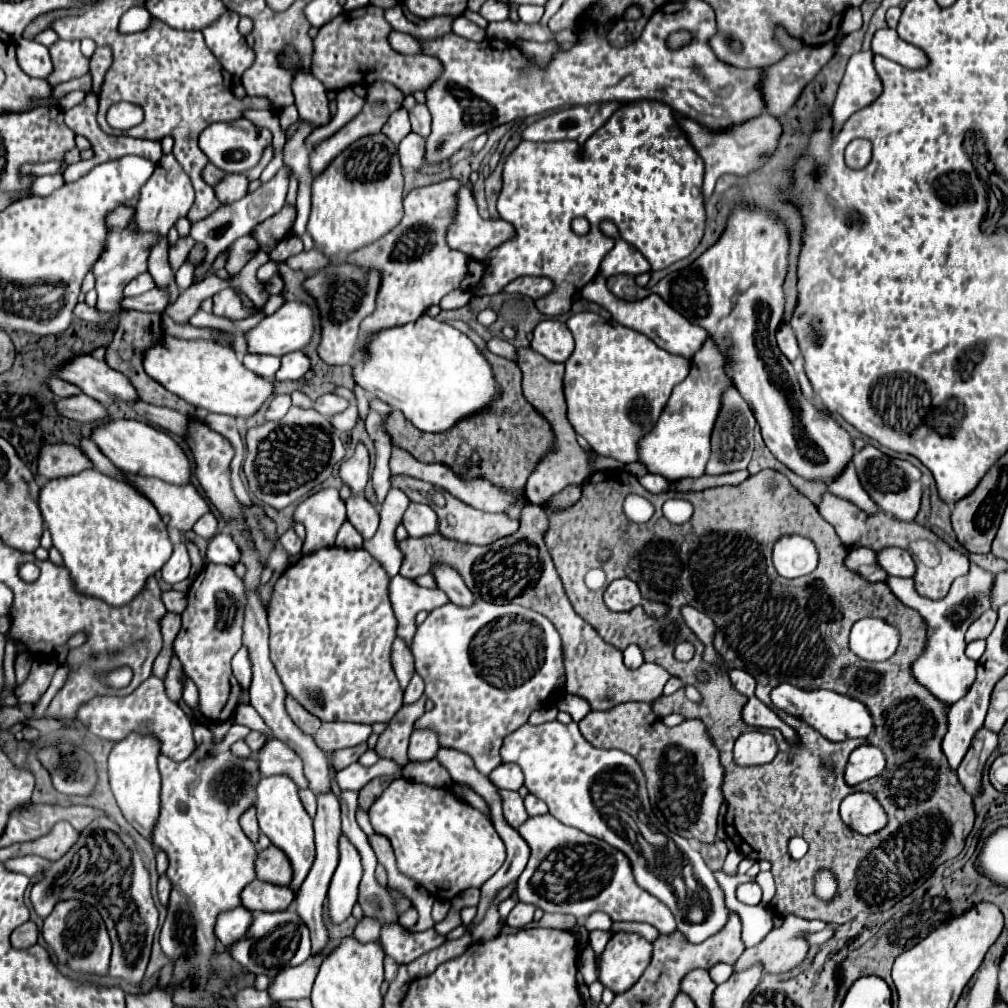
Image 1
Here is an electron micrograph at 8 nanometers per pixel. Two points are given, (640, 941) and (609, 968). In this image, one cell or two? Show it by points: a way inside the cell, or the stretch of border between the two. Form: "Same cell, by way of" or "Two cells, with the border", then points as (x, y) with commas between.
Same cell, by way of (626, 954)

